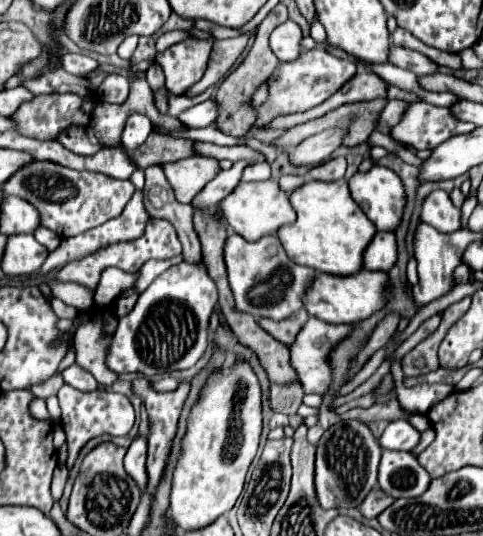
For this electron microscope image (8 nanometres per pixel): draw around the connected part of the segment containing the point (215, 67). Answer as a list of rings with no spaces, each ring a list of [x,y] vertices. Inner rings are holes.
[[[248,34],[236,36],[232,40],[216,40],[214,48],[212,48],[212,60],[208,62],[208,68],[206,68],[202,80],[196,82],[196,86],[192,90],[188,90],[188,96],[198,96],[206,88],[218,84],[228,74],[228,70],[236,62],[236,58],[242,54],[246,42],[248,42]]]

